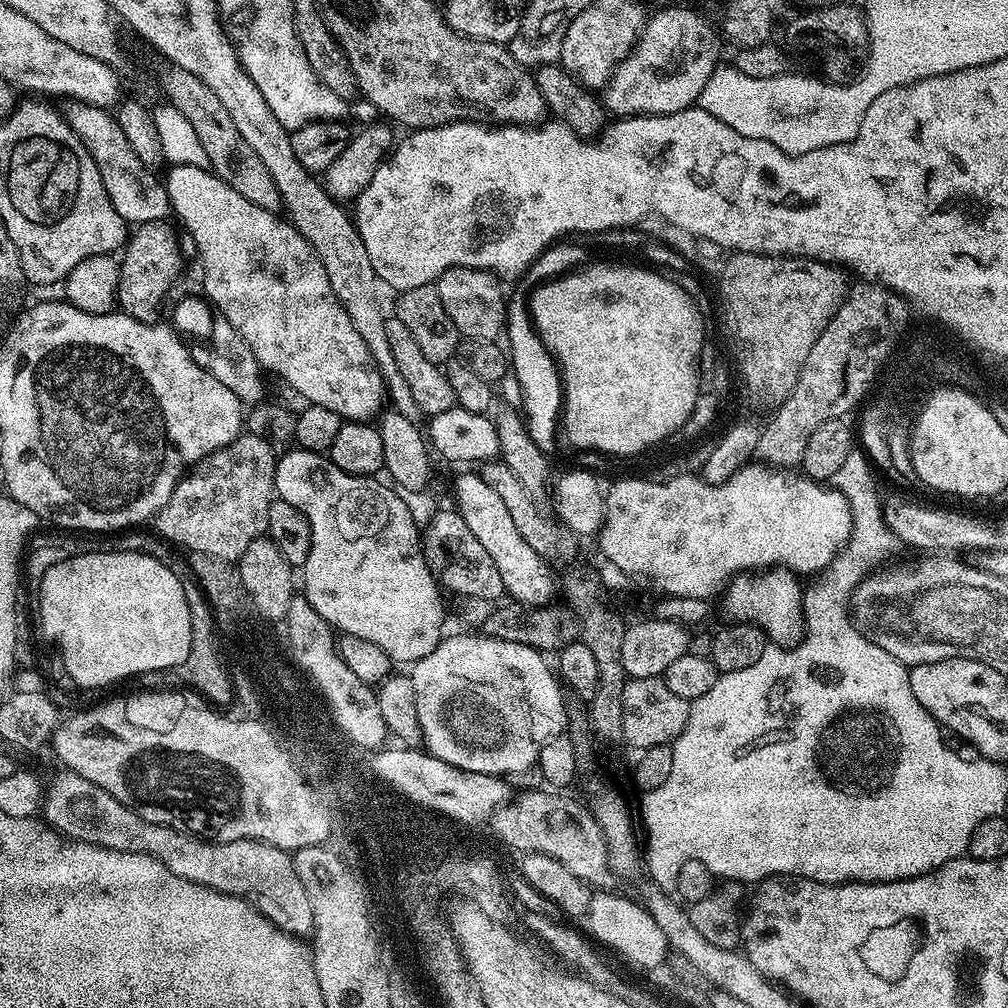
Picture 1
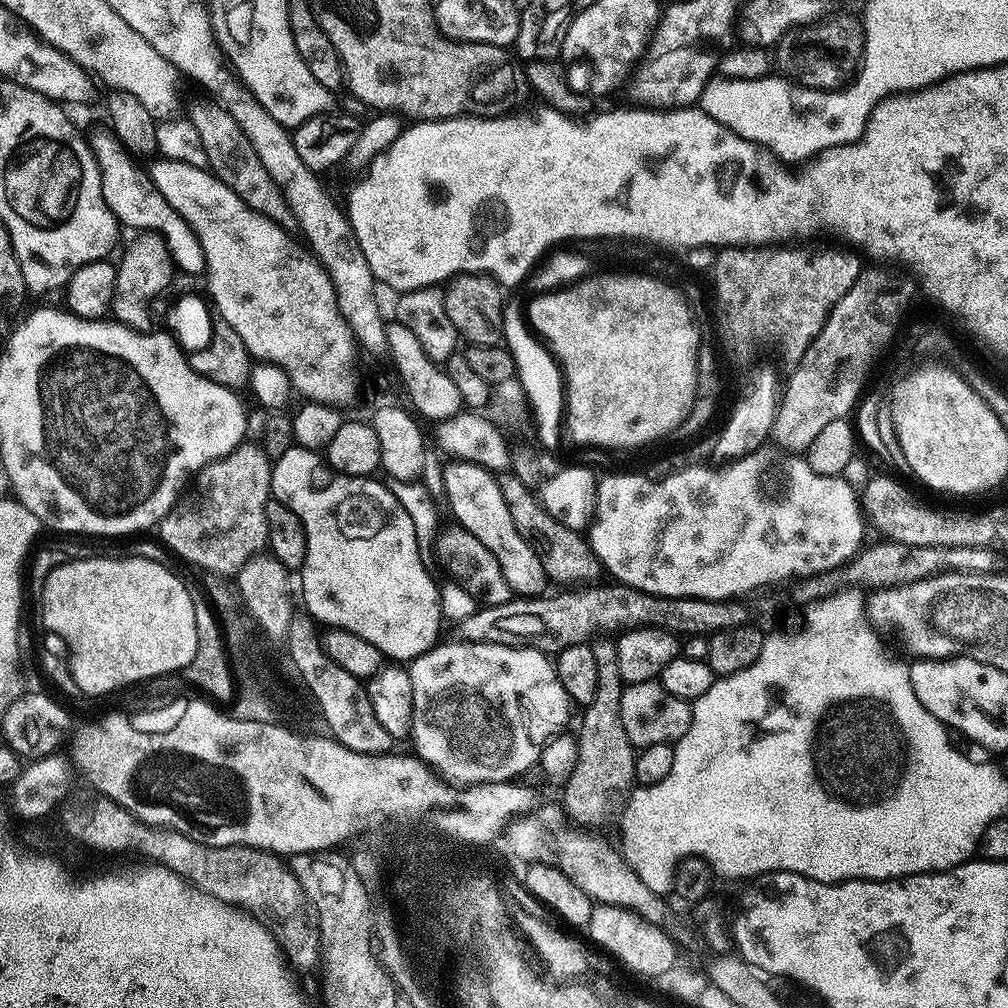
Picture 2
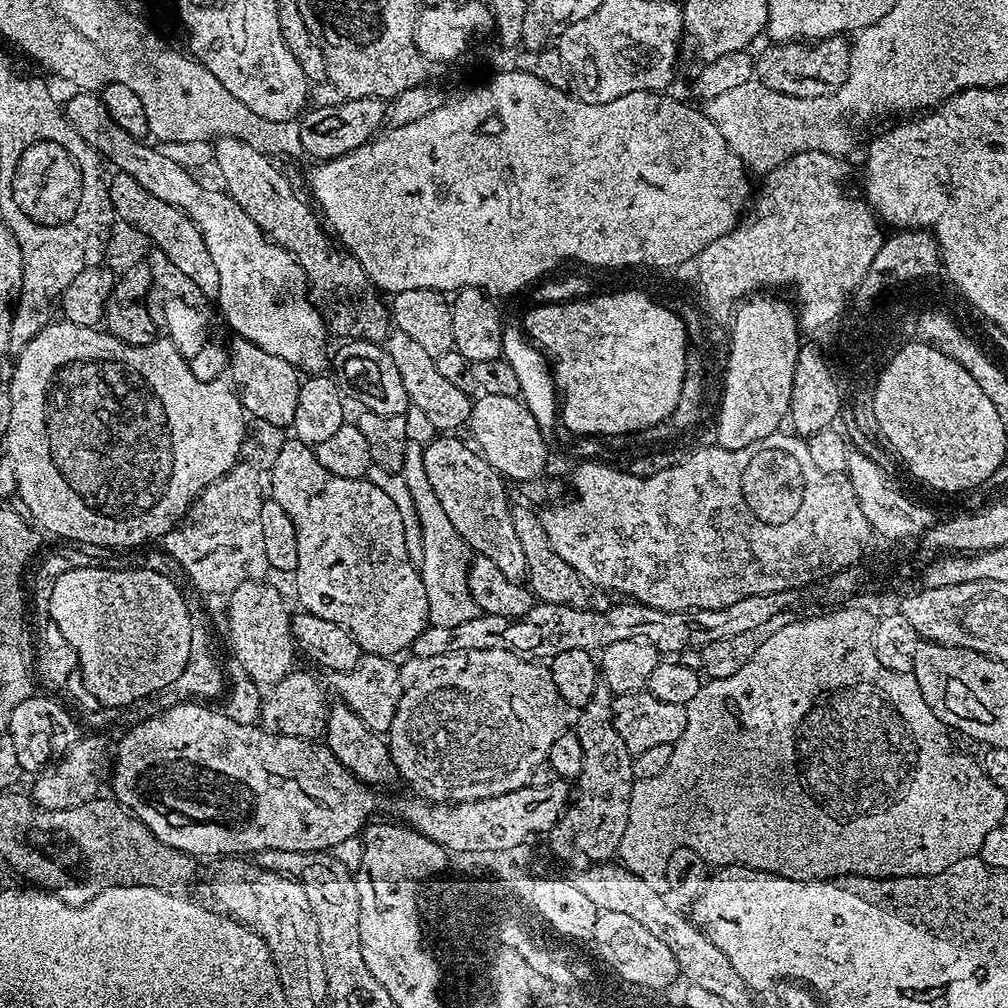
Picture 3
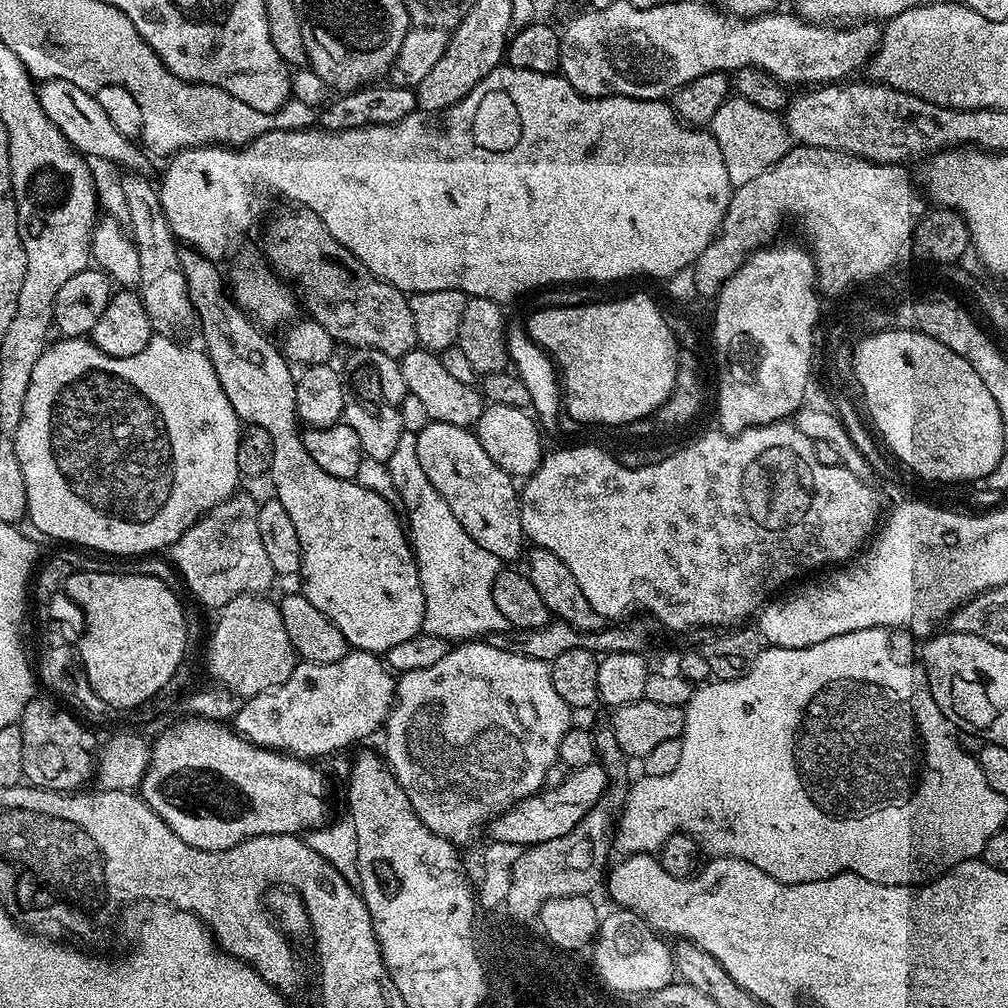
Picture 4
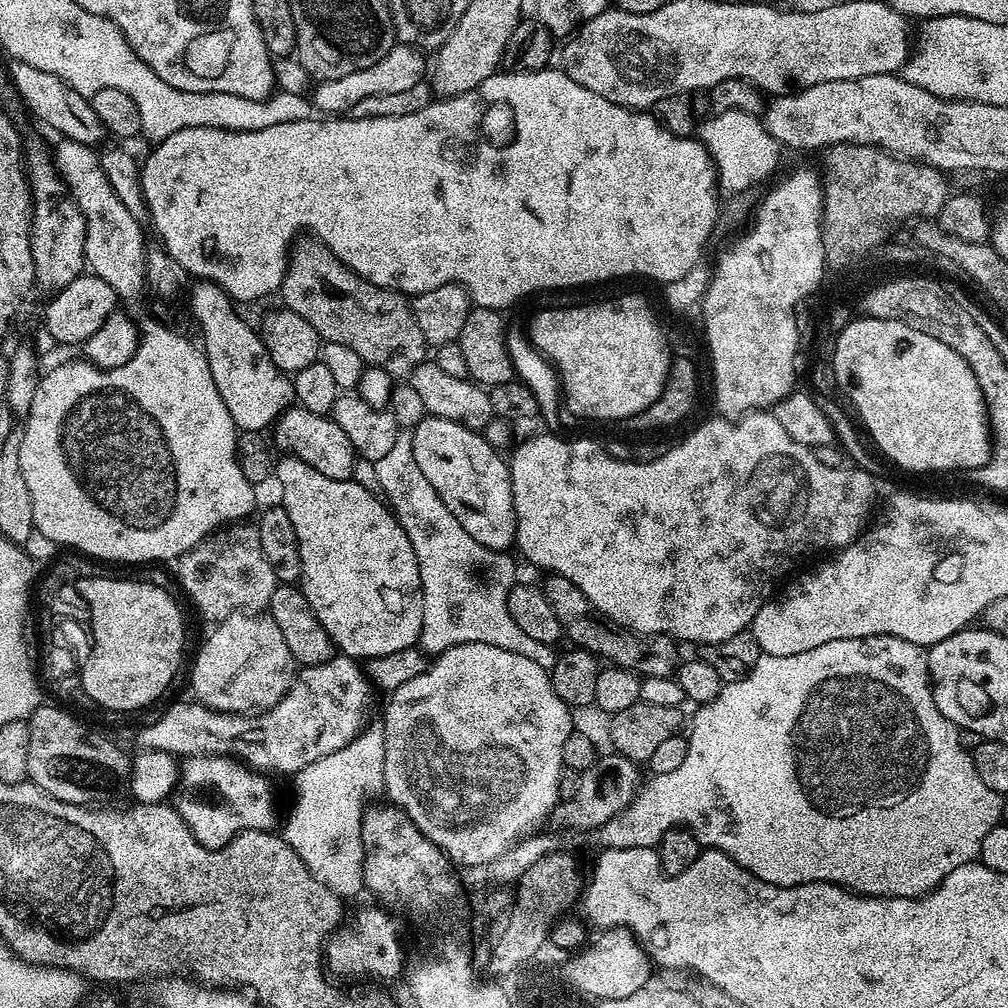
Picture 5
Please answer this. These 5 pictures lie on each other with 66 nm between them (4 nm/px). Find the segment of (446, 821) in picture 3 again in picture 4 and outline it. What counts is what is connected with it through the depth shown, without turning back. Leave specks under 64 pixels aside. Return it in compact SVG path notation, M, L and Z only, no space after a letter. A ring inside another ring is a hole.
M593 762L584 768L567 773L561 784L545 787L532 796L521 800L519 804L499 813L492 824L491 839L498 843L514 843L523 846L550 842L550 838L560 838L574 830L578 822L591 808L601 803L604 791L608 788L609 773L603 764Z

